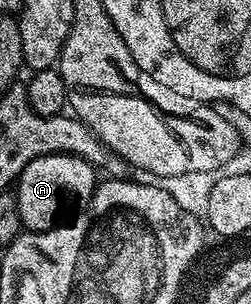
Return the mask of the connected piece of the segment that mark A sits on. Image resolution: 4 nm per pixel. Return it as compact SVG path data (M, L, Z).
M49 153L43 157L32 159L24 167L17 179L18 218L22 220L23 230L42 233L45 229L53 229L59 224L62 208L78 201L79 206L87 205L96 188L94 181L95 166L83 157L75 157L69 153Z

